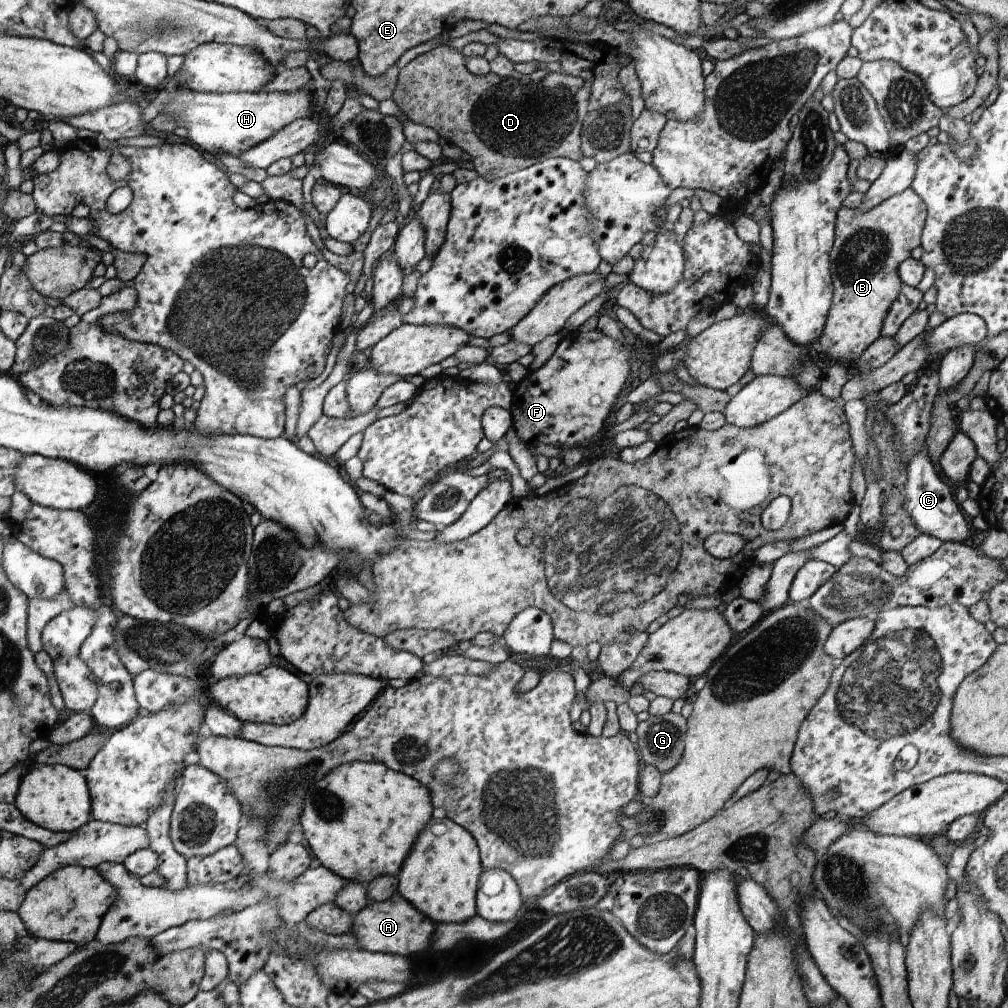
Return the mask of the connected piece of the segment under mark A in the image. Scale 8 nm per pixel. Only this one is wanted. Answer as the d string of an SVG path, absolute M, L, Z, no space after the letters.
M396 894L388 900L369 901L366 908L352 916L352 926L348 933L356 938L356 944L360 949L373 953L410 956L426 948L432 932L434 932L434 920L420 912L411 901Z

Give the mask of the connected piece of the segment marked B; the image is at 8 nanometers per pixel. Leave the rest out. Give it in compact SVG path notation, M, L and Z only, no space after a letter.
M911 187L882 200L870 210L848 208L839 211L835 225L834 244L830 252L832 284L834 292L823 333L818 338L817 348L843 365L849 365L882 334L884 318L898 298L903 282L898 268L910 257L910 252L921 245L922 230L928 216L926 202Z

